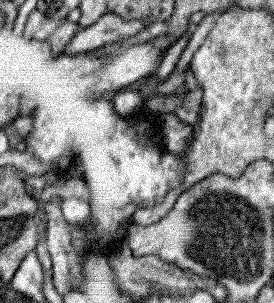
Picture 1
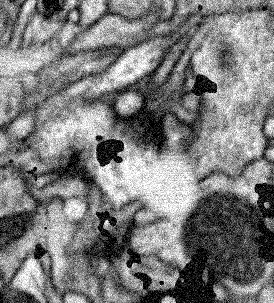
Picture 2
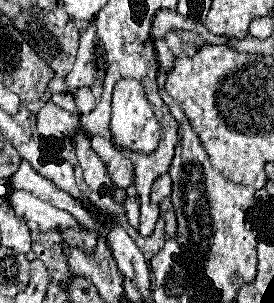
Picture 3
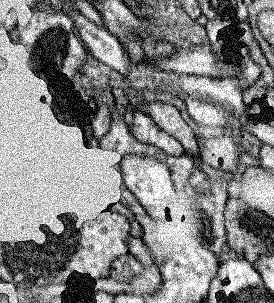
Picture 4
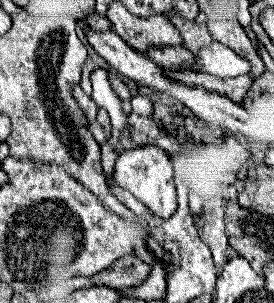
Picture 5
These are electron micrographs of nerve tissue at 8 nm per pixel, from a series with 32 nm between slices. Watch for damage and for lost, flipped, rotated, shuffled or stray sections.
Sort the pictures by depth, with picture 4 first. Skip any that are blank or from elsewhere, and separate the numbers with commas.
4, 3, 5, 2, 1

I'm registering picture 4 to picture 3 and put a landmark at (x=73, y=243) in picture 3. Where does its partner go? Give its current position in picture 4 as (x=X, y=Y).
(x=166, y=44)

